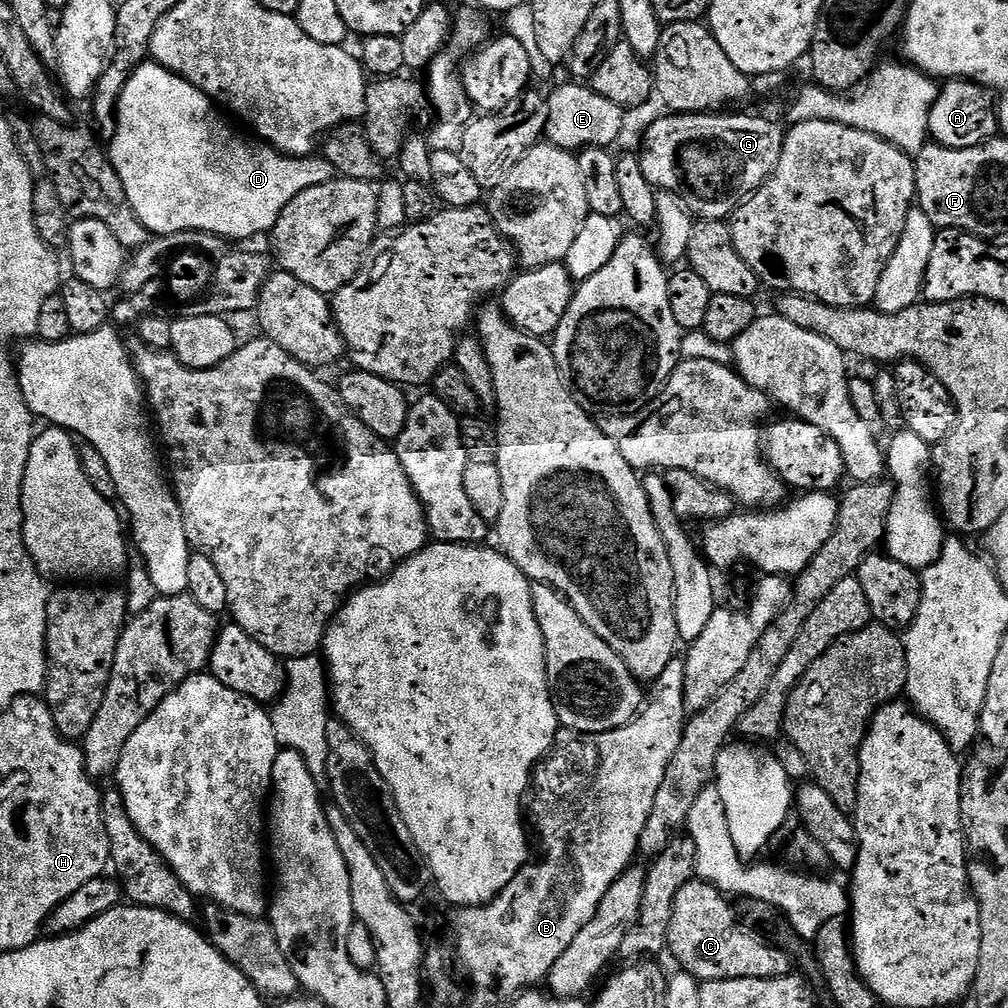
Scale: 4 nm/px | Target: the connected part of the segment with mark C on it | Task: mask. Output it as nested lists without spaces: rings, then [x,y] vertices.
[[[694,878],[678,890],[674,910],[670,914],[667,951],[679,967],[697,980],[729,980],[730,978],[782,978],[793,975],[793,957],[780,948],[764,952],[765,945],[743,927],[725,893],[707,880]]]

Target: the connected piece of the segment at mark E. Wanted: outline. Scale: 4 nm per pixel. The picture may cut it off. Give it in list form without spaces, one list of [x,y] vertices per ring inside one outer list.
[[[580,82],[560,85],[547,95],[545,139],[568,151],[587,147],[611,147],[624,128],[625,111],[608,98],[602,98],[589,85]]]

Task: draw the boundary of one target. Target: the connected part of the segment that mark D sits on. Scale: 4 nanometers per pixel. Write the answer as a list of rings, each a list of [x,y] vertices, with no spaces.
[[[155,62],[140,64],[138,70],[134,70],[130,82],[126,82],[116,107],[116,132],[110,138],[110,159],[112,165],[116,168],[116,173],[122,182],[122,186],[126,190],[126,198],[130,202],[134,214],[138,214],[142,226],[146,226],[149,233],[157,236],[169,236],[175,232],[212,232],[215,236],[224,237],[225,241],[228,242],[232,242],[232,240],[248,240],[251,236],[262,235],[263,232],[265,235],[271,233],[273,226],[278,222],[278,218],[282,214],[282,210],[286,210],[286,206],[290,206],[290,202],[294,202],[294,198],[298,198],[298,194],[302,194],[302,190],[306,190],[310,186],[318,186],[319,184],[330,182],[337,175],[336,168],[330,166],[330,162],[324,159],[323,155],[285,156],[284,153],[279,152],[267,142],[257,142],[255,139],[252,139],[253,141],[247,140],[246,137],[239,136],[224,121],[223,115],[225,116],[225,113],[217,107],[208,95],[202,90],[198,90],[198,86],[194,86],[186,78],[166,70],[161,64]]]

